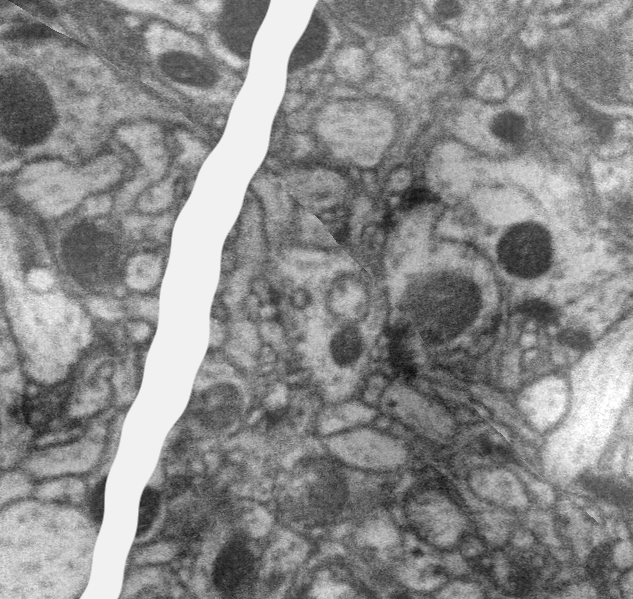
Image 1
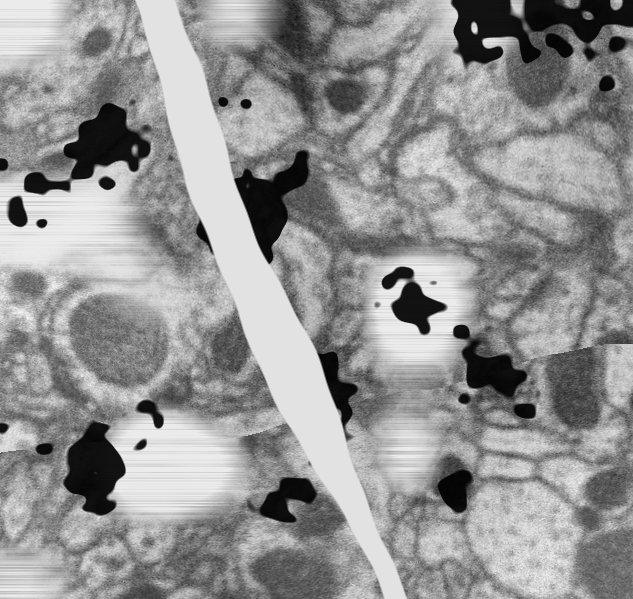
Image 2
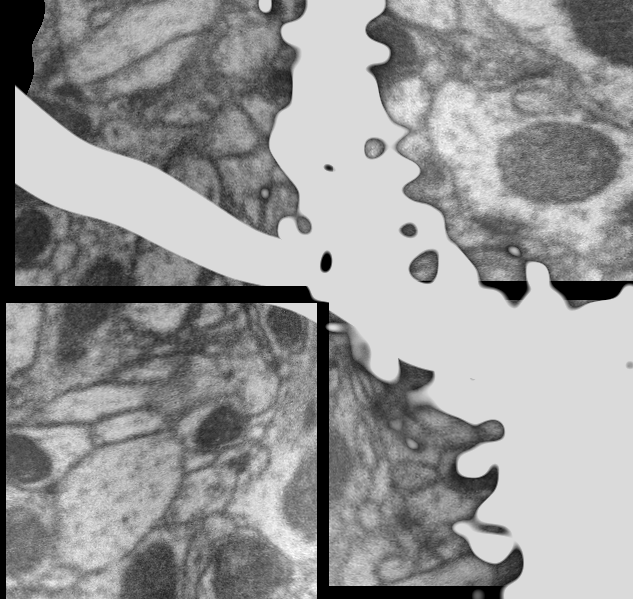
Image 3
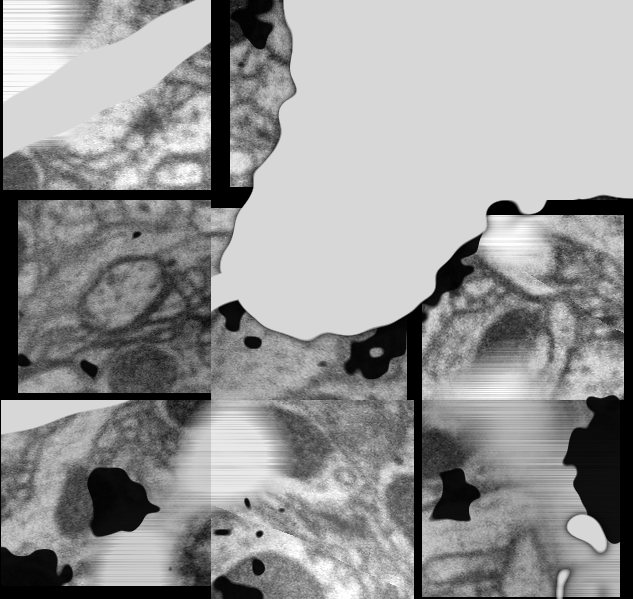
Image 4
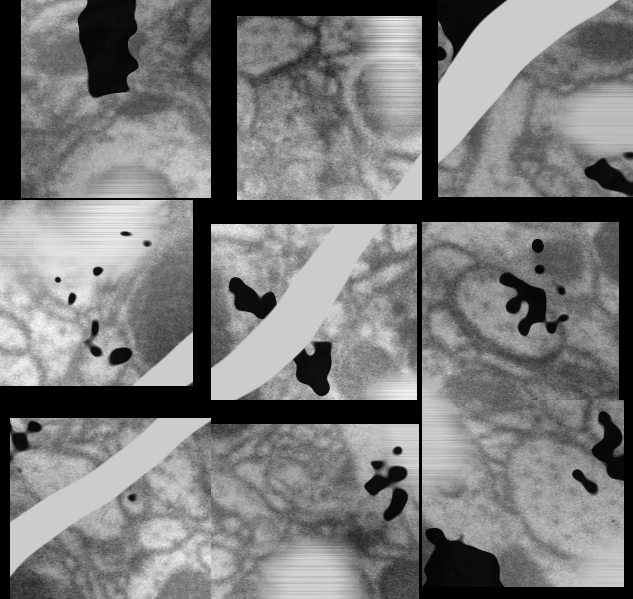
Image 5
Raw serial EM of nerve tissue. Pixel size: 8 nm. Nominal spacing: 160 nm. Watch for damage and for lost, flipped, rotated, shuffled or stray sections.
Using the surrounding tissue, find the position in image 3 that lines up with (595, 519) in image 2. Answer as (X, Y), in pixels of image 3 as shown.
(53, 485)

